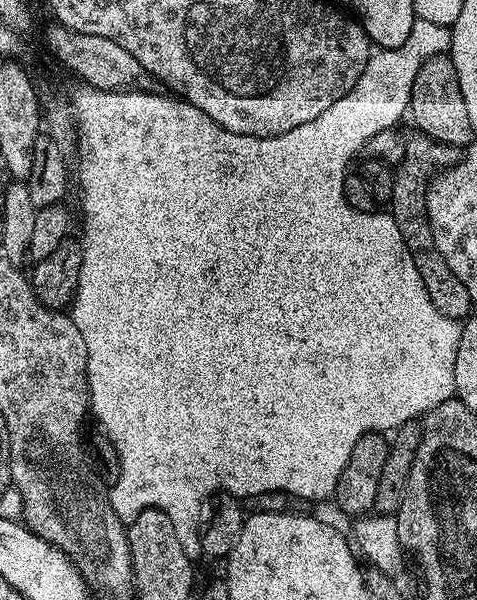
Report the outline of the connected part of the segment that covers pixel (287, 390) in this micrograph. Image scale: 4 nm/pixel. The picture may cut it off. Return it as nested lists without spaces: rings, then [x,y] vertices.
[[[417,18],[410,36],[406,36],[406,44],[389,50],[373,49],[368,55],[366,68],[360,79],[354,84],[354,88],[350,88],[350,92],[346,92],[346,96],[334,100],[334,104],[330,104],[330,108],[326,108],[326,112],[322,112],[322,116],[314,116],[314,120],[310,120],[306,124],[298,124],[298,128],[294,128],[290,132],[269,138],[242,136],[238,132],[230,132],[214,120],[210,120],[210,116],[206,116],[206,112],[194,108],[188,102],[173,100],[171,97],[168,99],[156,94],[157,92],[137,89],[99,90],[93,86],[81,85],[80,91],[70,98],[78,135],[78,147],[80,146],[80,208],[84,212],[82,272],[78,276],[76,298],[72,301],[70,316],[74,320],[74,324],[78,324],[78,332],[82,332],[82,340],[86,340],[88,404],[91,417],[93,419],[96,417],[97,424],[104,429],[103,437],[112,443],[112,448],[118,459],[120,479],[114,482],[111,490],[116,494],[116,504],[112,510],[115,513],[120,510],[117,515],[121,522],[125,524],[131,522],[143,510],[160,510],[166,516],[170,516],[171,523],[174,524],[174,532],[178,532],[178,536],[182,538],[182,548],[186,552],[186,556],[193,560],[199,559],[198,556],[201,557],[202,554],[200,549],[202,511],[213,496],[223,492],[235,494],[237,498],[246,500],[250,496],[258,496],[262,492],[286,492],[299,498],[307,498],[312,504],[322,501],[323,498],[331,499],[335,495],[336,485],[342,476],[342,468],[346,468],[346,460],[350,460],[350,452],[354,452],[354,444],[358,444],[358,440],[362,440],[362,436],[395,431],[397,426],[417,421],[435,406],[450,400],[455,395],[454,356],[458,356],[461,323],[455,318],[438,312],[438,308],[434,308],[434,300],[430,300],[430,292],[426,292],[426,284],[422,284],[422,276],[418,276],[418,264],[414,264],[414,260],[410,256],[410,248],[406,248],[406,240],[402,240],[402,232],[398,232],[398,224],[393,220],[391,213],[380,214],[381,212],[371,210],[359,210],[351,206],[347,198],[344,197],[344,178],[350,173],[351,166],[348,165],[351,164],[352,157],[359,150],[361,153],[367,147],[370,136],[401,125],[400,117],[403,114],[405,117],[409,113],[412,104],[414,76],[418,76],[418,68],[422,68],[422,64],[428,58],[451,51],[451,49],[452,31],[449,27],[442,24],[430,24],[430,20]]]

